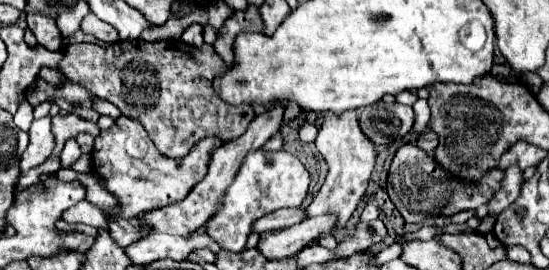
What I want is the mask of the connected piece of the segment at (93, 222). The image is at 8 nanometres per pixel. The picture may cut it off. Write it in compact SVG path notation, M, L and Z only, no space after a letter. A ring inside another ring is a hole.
M80 201L72 209L66 210L62 219L67 223L83 223L108 231L108 219L102 215L102 211L98 207L88 201Z

